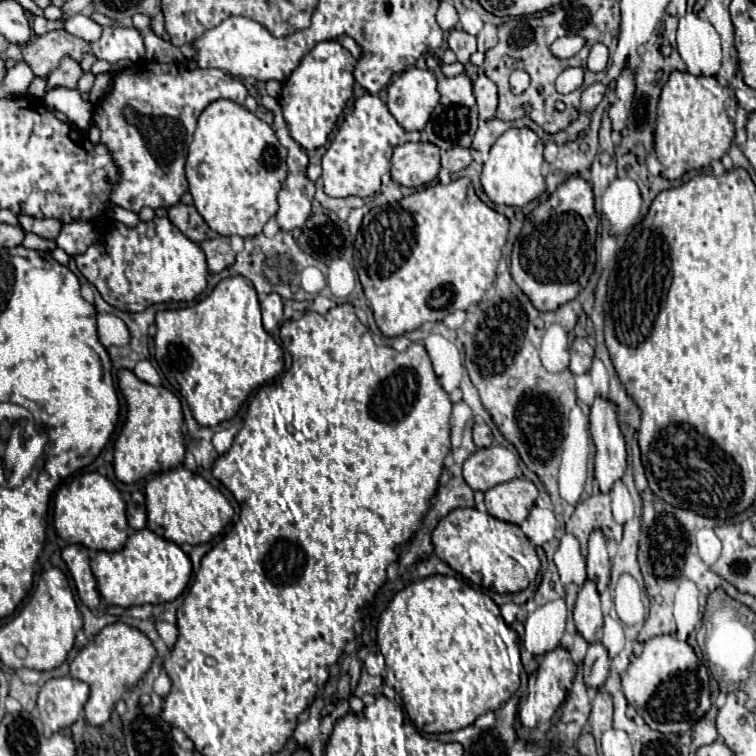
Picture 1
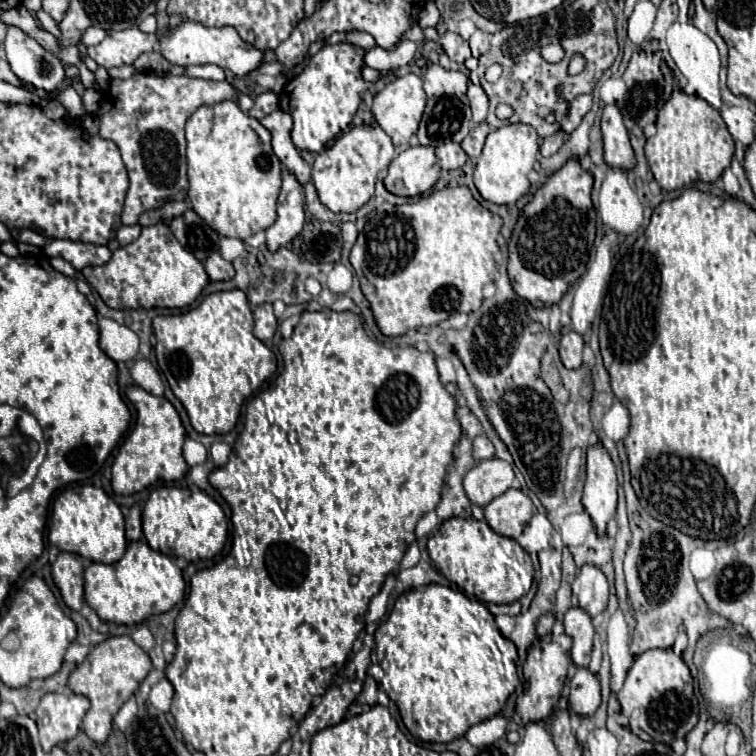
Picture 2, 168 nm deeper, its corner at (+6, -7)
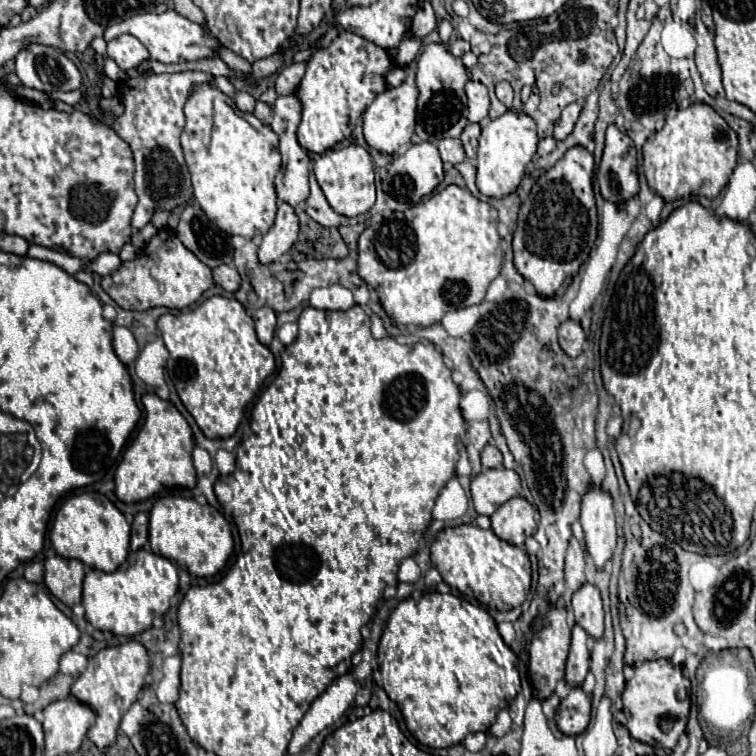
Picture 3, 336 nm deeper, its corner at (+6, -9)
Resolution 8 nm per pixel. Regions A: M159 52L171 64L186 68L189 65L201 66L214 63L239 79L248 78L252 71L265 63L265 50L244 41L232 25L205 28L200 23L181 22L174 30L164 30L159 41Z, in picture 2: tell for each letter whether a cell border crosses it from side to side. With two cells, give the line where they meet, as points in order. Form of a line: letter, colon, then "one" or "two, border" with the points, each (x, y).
A: one

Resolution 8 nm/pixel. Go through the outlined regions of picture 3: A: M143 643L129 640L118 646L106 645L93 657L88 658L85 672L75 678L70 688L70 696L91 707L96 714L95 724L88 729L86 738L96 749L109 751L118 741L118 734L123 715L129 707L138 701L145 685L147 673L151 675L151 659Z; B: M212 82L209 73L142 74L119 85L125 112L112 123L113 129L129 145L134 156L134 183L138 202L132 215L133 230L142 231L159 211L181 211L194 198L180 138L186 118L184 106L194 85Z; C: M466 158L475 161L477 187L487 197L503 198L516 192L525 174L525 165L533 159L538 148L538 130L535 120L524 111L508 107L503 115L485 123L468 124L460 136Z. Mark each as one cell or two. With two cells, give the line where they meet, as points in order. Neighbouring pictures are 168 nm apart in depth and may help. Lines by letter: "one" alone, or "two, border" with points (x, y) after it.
A: one
B: one
C: two, border (481, 125), (477, 143), (475, 160)

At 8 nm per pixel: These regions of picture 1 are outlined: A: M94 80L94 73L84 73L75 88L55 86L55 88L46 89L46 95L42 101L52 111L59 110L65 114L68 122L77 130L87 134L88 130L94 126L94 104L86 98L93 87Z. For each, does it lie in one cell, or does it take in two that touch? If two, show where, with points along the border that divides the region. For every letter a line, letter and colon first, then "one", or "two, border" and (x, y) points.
A: one

